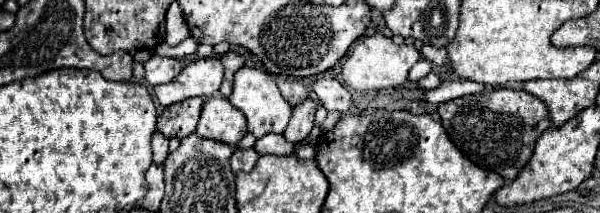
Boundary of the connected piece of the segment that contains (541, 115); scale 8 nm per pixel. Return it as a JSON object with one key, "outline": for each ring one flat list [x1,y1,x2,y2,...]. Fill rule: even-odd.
{"outline":[[497,88,493,92,485,92,481,96,465,96,461,100,449,100,445,104,439,104,439,116,441,122,451,138,451,142,477,166,497,172,507,182,515,180,517,174,525,168,529,158,533,156,537,138,551,126,547,104,535,96,531,96,525,90,513,90,513,88]]}

